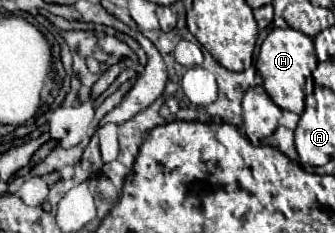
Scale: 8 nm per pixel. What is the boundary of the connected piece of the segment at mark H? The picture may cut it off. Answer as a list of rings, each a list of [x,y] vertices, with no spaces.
[[[272,29],[268,37],[264,39],[258,59],[256,59],[256,69],[260,71],[264,79],[264,89],[268,91],[270,99],[286,111],[294,111],[298,115],[304,113],[304,97],[314,90],[314,80],[312,72],[317,67],[317,57],[314,51],[314,41],[296,31],[296,29]]]

